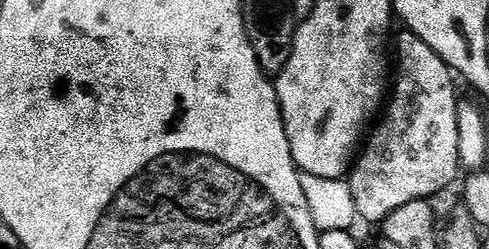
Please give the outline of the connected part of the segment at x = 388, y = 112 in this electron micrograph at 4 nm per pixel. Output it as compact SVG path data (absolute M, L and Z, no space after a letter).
M400 30L397 36L395 33L394 44L395 40L396 64L394 60L394 87L391 89L390 99L383 109L382 119L363 141L362 151L355 157L350 175L347 177L350 190L354 194L357 217L361 221L369 220L376 225L383 222L394 210L398 210L398 206L406 206L406 202L428 200L438 195L455 178L456 172L461 171L456 114L458 97L456 97L456 88L452 85L452 80L454 81L452 69L414 33Z

